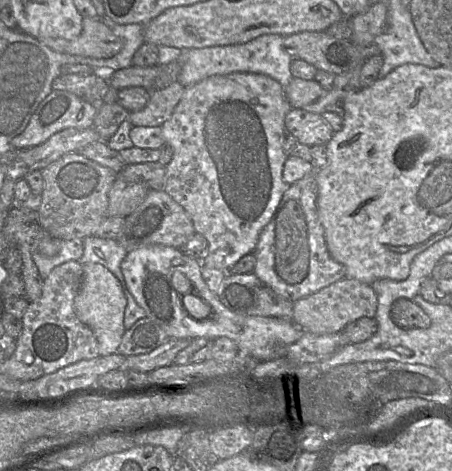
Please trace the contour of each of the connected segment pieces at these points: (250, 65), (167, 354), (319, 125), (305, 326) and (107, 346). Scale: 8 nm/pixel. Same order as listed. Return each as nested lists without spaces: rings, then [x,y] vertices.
[[[265,34],[243,44],[181,49],[182,52],[177,59],[181,65],[177,82],[186,88],[214,75],[244,72],[267,75],[286,87],[293,79],[290,71],[293,57],[283,47],[284,37],[278,34]]]
[[[169,337],[153,351],[140,355],[128,356],[119,370],[150,372],[160,367],[174,364],[177,354],[186,348],[192,339]]]
[[[292,108],[285,117],[285,127],[299,143],[309,147],[326,145],[334,134],[321,114]]]
[[[343,278],[294,302],[293,322],[303,331],[316,335],[339,333],[349,323],[361,318],[374,318],[378,299],[370,284]]]
[[[99,263],[83,264],[83,281],[74,299],[74,310],[78,319],[94,333],[98,342],[99,356],[117,353],[125,333],[124,313],[127,299],[117,277]]]

